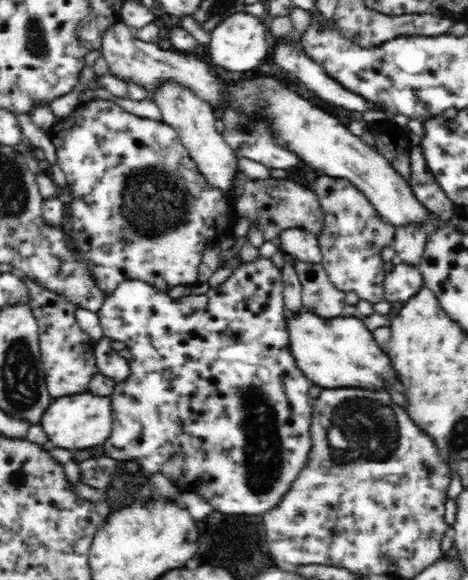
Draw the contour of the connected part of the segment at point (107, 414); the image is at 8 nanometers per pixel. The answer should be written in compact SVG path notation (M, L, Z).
M91 390L56 398L42 415L40 423L48 440L55 447L68 450L97 448L105 444L112 435L112 400L109 394L97 394Z

